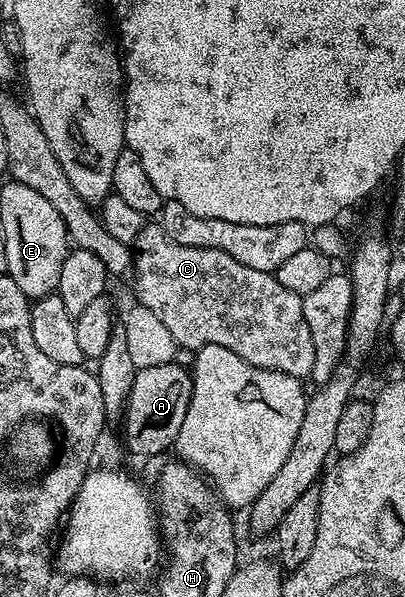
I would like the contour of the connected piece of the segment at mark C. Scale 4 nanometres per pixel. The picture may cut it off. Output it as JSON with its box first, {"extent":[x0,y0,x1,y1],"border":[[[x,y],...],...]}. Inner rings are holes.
{"extent":[132,224,312,379],"border":[[[143,224],[132,246],[134,267],[134,293],[137,304],[148,307],[152,315],[160,318],[168,327],[172,339],[183,350],[196,351],[205,345],[228,347],[240,359],[261,369],[280,371],[299,379],[309,378],[312,371],[312,331],[302,321],[302,298],[296,296],[274,274],[255,271],[236,263],[232,255],[216,251],[212,247],[184,247],[184,243],[172,243],[164,235],[161,224]]]}

